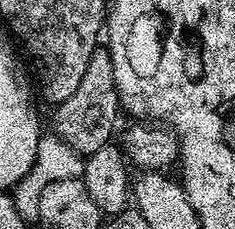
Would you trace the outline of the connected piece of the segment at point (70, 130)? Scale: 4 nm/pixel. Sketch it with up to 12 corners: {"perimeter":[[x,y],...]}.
{"perimeter":[[97,46],[55,135],[87,154],[110,143],[122,109],[107,47]]}

